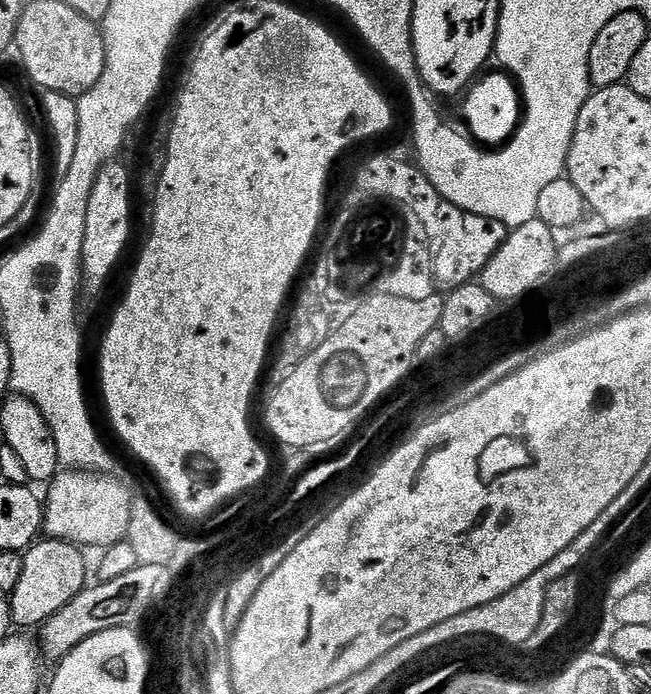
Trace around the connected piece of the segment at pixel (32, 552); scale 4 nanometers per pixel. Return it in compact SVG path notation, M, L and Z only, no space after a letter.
M51 538L41 539L23 553L22 574L10 594L12 622L17 629L39 629L85 588L90 580L90 568L84 565L83 554L85 555L77 545Z

